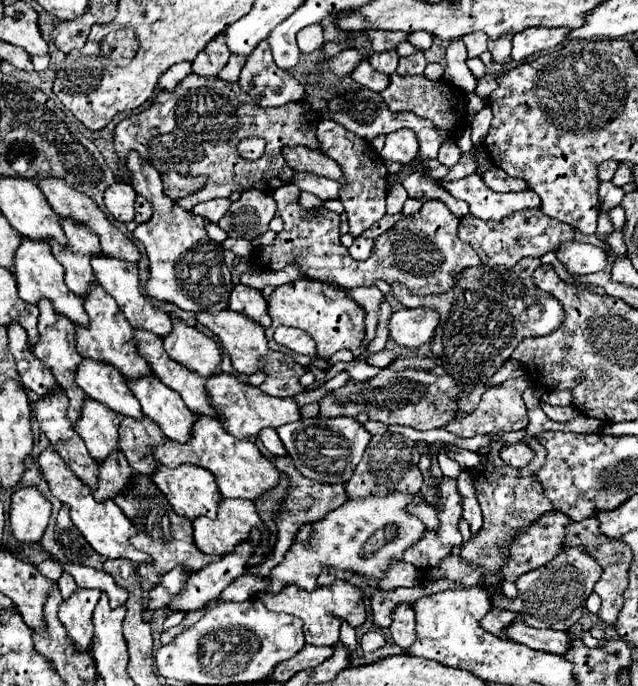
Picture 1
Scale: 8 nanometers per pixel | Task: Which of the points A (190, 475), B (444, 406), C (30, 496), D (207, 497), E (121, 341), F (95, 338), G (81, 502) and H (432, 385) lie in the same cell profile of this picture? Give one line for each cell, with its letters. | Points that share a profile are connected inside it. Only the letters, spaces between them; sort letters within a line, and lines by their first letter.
A D
B H
C
E F
G

